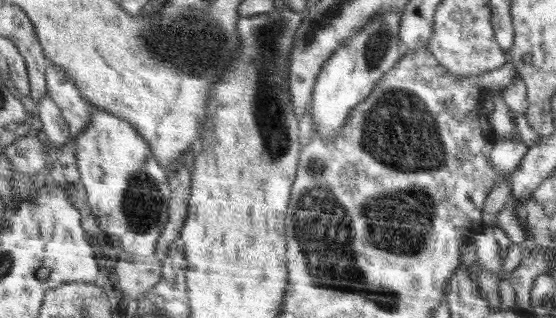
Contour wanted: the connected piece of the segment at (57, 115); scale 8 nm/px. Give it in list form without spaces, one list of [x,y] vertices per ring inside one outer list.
[[[48,93],[41,97],[37,103],[38,117],[40,121],[36,124],[36,130],[41,130],[47,137],[47,143],[61,149],[64,143],[70,141],[69,127],[63,118],[61,109],[51,100]]]

